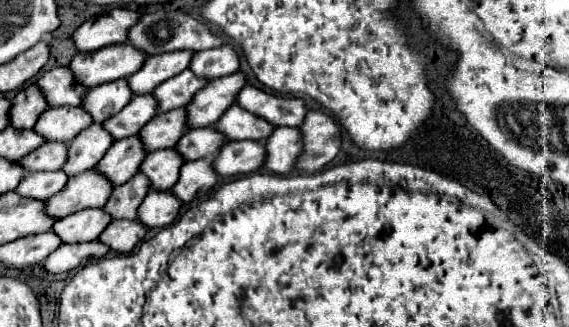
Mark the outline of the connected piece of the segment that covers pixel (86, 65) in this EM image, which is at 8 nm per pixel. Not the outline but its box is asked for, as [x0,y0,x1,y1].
[69,44,147,88]

